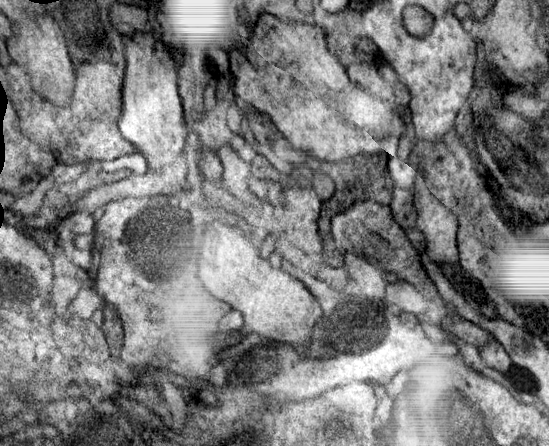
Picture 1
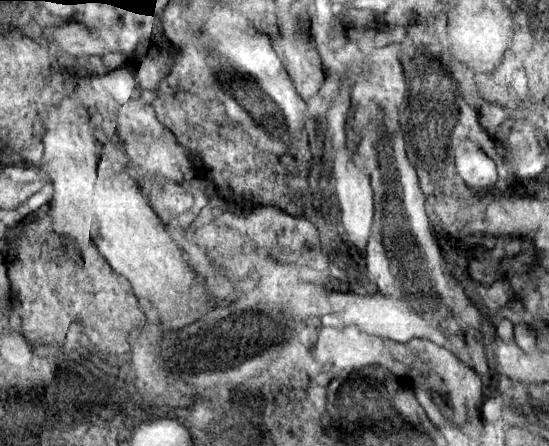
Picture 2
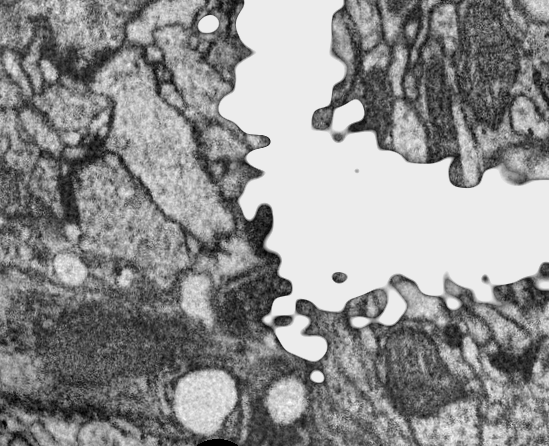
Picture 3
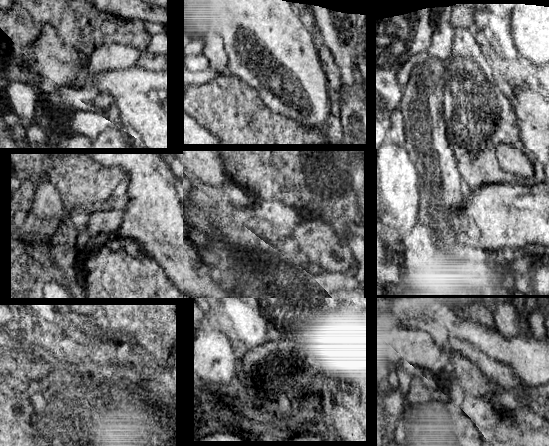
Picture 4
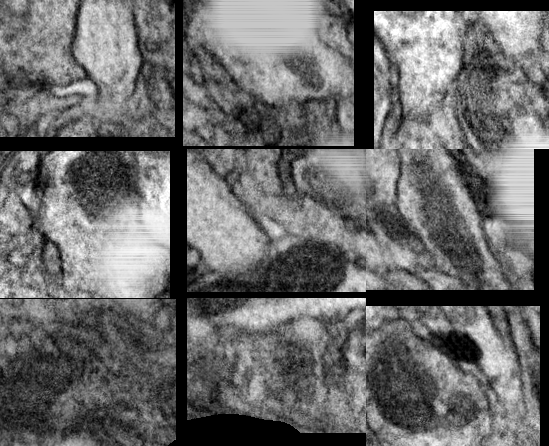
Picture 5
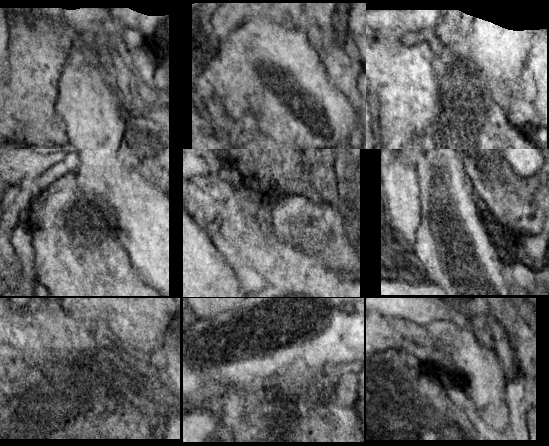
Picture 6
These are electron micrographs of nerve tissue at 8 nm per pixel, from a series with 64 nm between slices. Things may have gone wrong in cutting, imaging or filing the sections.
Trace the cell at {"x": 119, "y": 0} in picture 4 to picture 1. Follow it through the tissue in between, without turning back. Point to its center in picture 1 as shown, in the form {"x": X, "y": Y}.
{"x": 128, "y": 19}

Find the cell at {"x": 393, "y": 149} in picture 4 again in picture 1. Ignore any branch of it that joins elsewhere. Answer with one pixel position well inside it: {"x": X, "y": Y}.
{"x": 438, "y": 225}

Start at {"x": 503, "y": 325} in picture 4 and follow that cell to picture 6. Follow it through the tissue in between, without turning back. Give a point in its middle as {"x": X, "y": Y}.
{"x": 501, "y": 341}

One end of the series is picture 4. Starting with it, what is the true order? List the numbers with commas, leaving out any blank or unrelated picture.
4, 3, 2, 6, 5, 1

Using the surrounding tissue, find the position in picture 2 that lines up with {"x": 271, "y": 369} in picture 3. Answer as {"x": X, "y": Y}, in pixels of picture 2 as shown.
{"x": 223, "y": 417}

